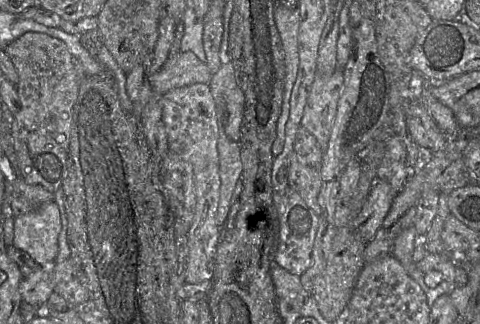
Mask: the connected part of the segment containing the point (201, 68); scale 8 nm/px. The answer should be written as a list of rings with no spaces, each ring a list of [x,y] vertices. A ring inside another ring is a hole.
[[[180,51],[177,54],[168,57],[162,67],[149,77],[149,83],[155,94],[162,95],[172,89],[195,83],[209,84],[212,76],[206,63],[200,61],[192,51]]]

